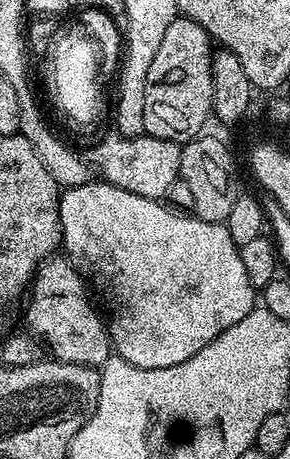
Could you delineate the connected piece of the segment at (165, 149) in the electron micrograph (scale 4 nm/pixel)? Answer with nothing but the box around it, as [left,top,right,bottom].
[97,134,181,200]

